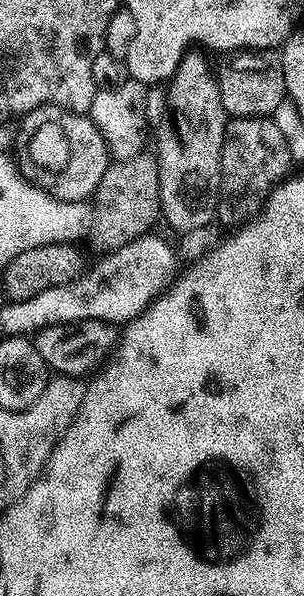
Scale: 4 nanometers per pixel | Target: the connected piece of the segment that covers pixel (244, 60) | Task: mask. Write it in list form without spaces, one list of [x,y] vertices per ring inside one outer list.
[[[277,49],[244,50],[231,53],[227,58],[230,59],[216,70],[220,100],[227,115],[235,118],[265,118],[273,115],[281,102],[288,98],[281,53]]]

